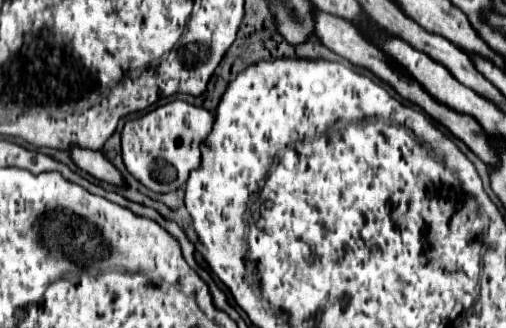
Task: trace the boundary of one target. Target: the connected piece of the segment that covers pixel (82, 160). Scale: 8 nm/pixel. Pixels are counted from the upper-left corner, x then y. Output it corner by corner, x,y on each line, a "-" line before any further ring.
74,147
68,151
70,159
86,173
94,175
100,181
106,183
116,183
116,185
124,185
122,175
118,173
118,169
102,155
102,151
92,151
92,149
84,149
84,147

